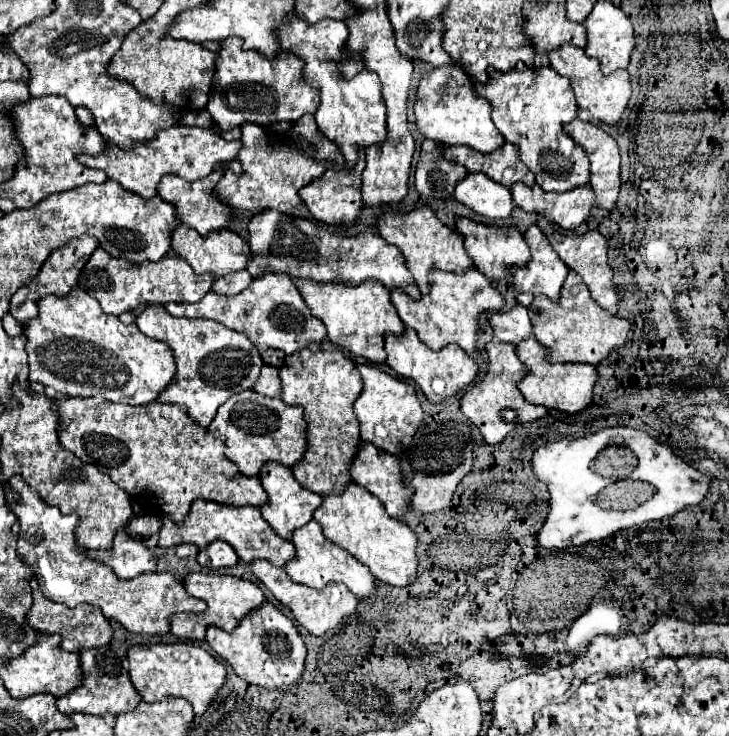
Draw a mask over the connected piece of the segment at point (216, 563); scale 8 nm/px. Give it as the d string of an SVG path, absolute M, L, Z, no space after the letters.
M216 541L214 545L210 545L210 549L200 549L196 559L206 569L222 569L238 565L238 555L224 541Z

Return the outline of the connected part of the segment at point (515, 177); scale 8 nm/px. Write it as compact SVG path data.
M512 143L502 145L502 149L496 149L486 157L482 153L474 153L470 147L448 147L444 157L446 161L464 165L468 173L484 173L506 187L512 187L514 183L524 183L528 187L534 185L534 175L520 161L518 147Z

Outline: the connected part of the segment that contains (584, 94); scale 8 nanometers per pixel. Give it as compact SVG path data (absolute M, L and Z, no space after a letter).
M562 45L554 53L548 53L548 59L550 59L550 65L558 73L566 75L572 81L572 89L574 89L580 111L584 111L590 117L596 117L608 125L616 125L620 121L620 117L630 101L630 93L632 93L630 75L626 69L624 71L618 69L610 77L606 77L606 75L602 75L598 61L594 61L594 57L588 57L584 53L584 49L574 47L574 45Z

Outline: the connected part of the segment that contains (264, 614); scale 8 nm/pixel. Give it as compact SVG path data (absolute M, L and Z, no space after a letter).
M266 603L258 607L258 611L250 613L250 617L246 617L246 621L242 621L234 633L210 627L206 631L206 641L236 671L238 677L270 691L288 691L304 673L304 641L296 625L272 603Z

